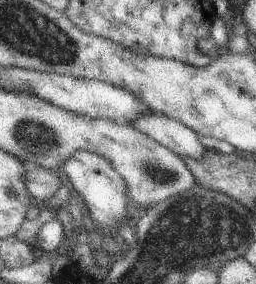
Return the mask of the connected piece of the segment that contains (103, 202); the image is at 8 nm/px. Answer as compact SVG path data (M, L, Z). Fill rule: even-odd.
M79 149L63 163L62 171L70 179L79 203L87 204L91 219L102 231L118 227L127 220L127 185L105 159L91 151Z

